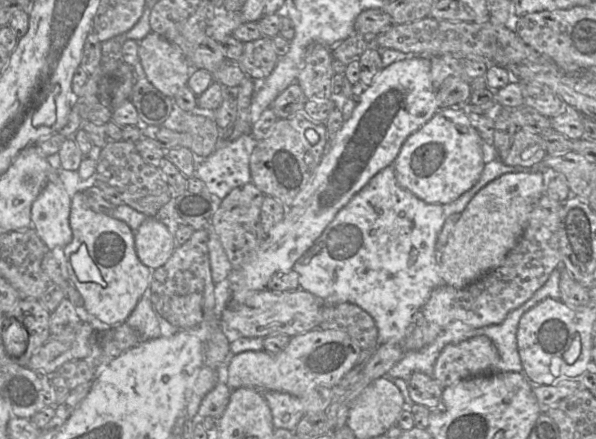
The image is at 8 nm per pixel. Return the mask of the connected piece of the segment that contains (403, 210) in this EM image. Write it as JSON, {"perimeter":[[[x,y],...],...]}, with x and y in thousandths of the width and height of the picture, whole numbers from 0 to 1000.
{"perimeter":[[[837,358],[829,360],[817,374],[814,374],[812,387],[802,410],[802,415],[785,435],[777,440],[770,451],[762,456],[752,465],[720,465],[706,453],[700,451],[688,435],[674,428],[664,408],[661,374],[653,376],[641,385],[636,394],[633,394],[617,419],[607,428],[560,494],[560,499],[554,506],[554,510],[545,519],[537,540],[527,551],[527,556],[497,595],[492,613],[500,624],[500,642],[502,654],[527,674],[542,683],[542,688],[565,688],[565,690],[591,690],[609,706],[612,706],[617,715],[621,715],[634,747],[636,761],[636,786],[648,781],[651,774],[658,770],[674,770],[686,754],[686,745],[693,736],[693,722],[696,715],[706,704],[711,690],[720,679],[723,665],[740,651],[745,649],[745,640],[737,622],[737,608],[733,601],[733,590],[730,581],[730,560],[733,551],[733,542],[737,531],[740,528],[747,503],[763,485],[773,485],[790,453],[819,417],[827,412],[829,408],[842,401],[849,394],[871,394],[871,392],[911,392],[916,380],[913,380],[911,369],[896,378],[881,380],[881,378],[854,378],[844,371]]]}

